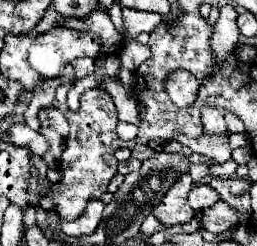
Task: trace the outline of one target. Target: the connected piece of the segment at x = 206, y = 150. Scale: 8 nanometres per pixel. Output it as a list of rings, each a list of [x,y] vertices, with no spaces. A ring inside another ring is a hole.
[[[177,135],[177,141],[191,147],[193,153],[199,153],[199,155],[205,155],[217,163],[225,163],[231,159],[231,151],[229,151],[229,139],[227,135],[225,137],[209,137],[209,135],[203,135],[199,139],[189,139],[185,135]]]

